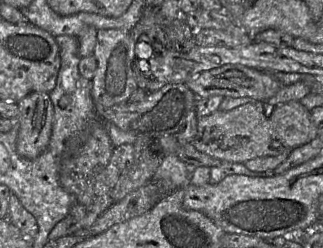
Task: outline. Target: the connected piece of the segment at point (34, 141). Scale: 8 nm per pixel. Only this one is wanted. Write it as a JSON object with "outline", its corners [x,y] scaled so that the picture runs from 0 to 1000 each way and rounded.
{"outline":[[[102,371],[56,415],[59,468],[56,488],[56,548],[50,573],[53,617],[80,641],[108,641],[127,625],[149,593],[164,476],[167,476],[167,431],[152,387],[142,371]]]}

